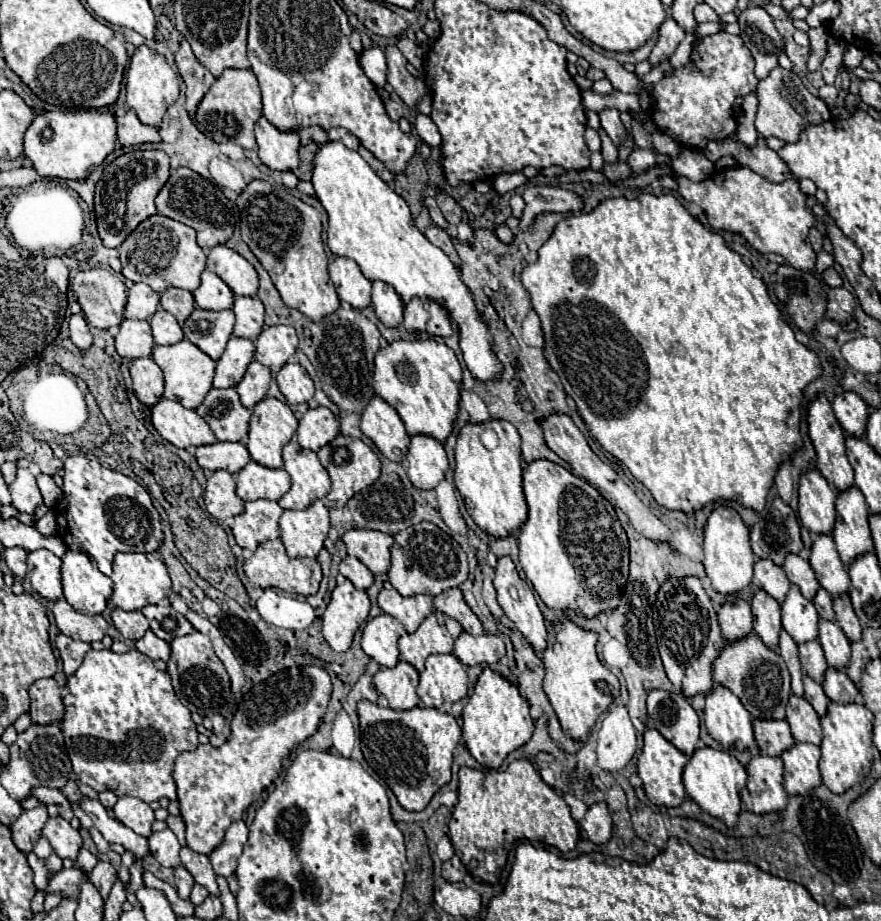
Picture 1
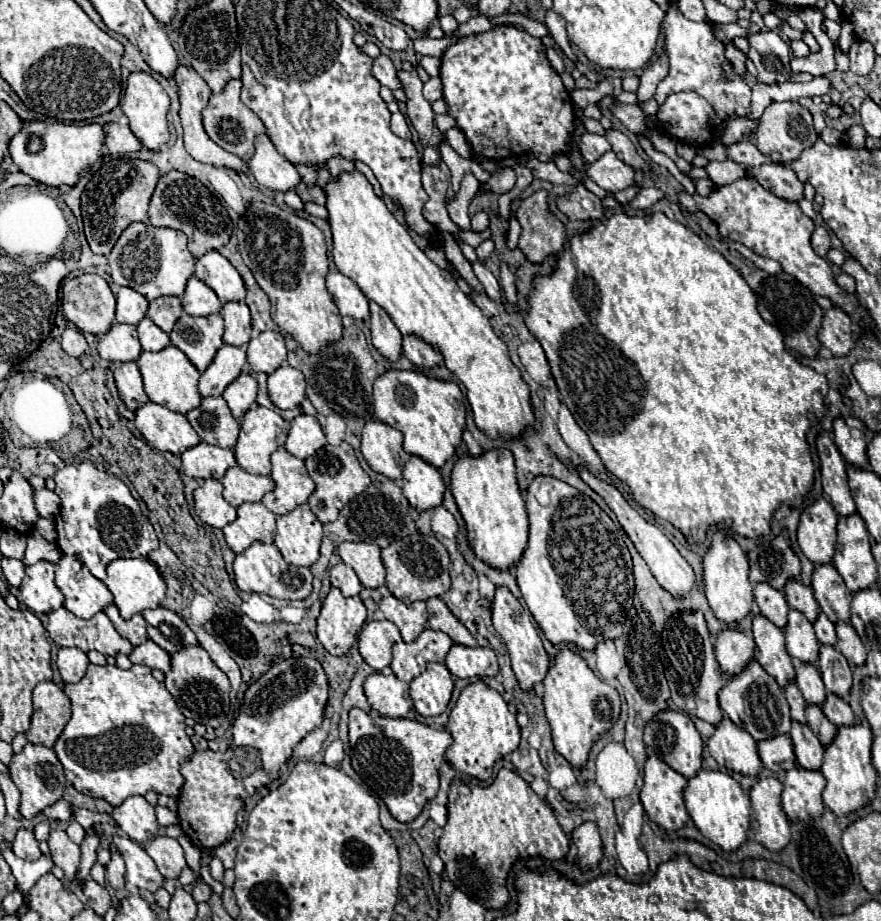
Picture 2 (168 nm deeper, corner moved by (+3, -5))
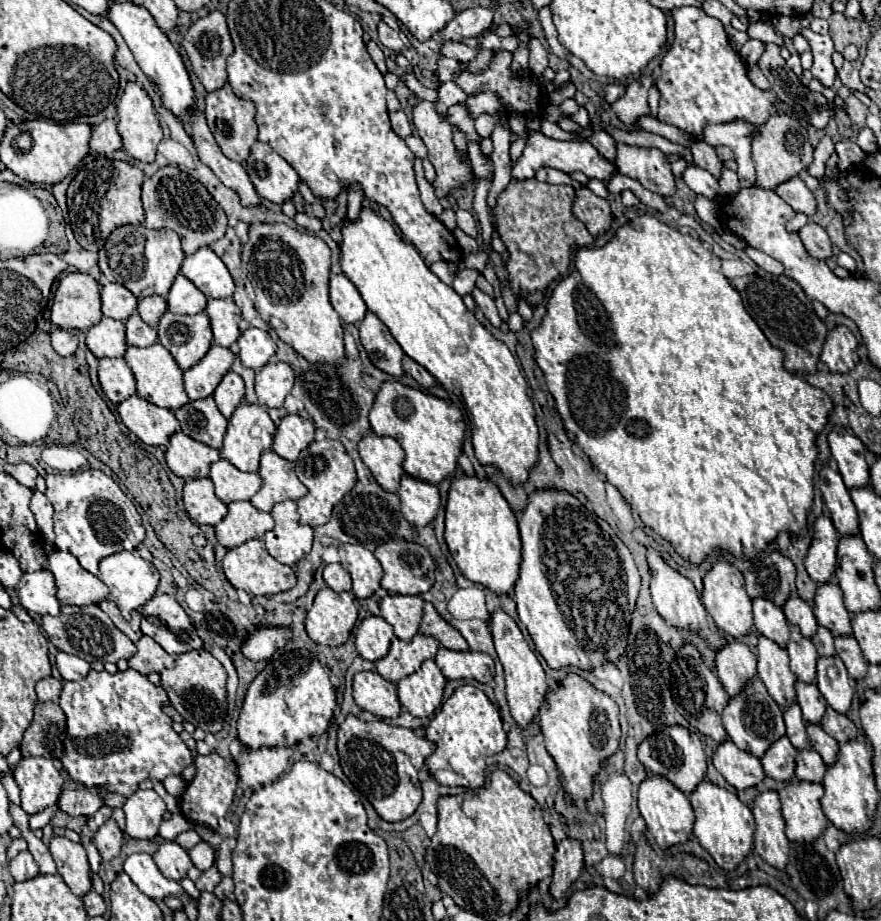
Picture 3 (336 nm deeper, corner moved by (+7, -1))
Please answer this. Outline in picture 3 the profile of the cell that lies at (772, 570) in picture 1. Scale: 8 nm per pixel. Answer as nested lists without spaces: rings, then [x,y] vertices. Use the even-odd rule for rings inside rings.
[[[755,598],[753,600],[753,616],[755,616],[755,628],[759,634],[775,640],[779,646],[785,646],[789,640],[789,624],[783,616],[781,608],[775,608],[771,600]]]

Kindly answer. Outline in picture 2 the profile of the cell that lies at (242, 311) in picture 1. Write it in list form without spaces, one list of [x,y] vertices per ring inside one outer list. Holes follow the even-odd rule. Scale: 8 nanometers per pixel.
[[[225,302],[219,310],[225,322],[223,342],[231,346],[245,346],[251,338],[251,316],[245,302]]]

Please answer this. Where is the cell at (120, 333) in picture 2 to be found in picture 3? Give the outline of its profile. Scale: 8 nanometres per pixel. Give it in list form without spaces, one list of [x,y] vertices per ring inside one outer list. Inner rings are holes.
[[[101,318],[97,326],[87,332],[87,348],[97,356],[125,356],[127,340],[125,340],[125,324],[113,318]]]

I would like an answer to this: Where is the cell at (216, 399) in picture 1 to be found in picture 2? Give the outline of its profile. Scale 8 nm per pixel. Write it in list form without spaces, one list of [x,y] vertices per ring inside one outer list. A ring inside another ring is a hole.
[[[221,396],[203,398],[197,408],[187,412],[187,420],[199,438],[219,448],[233,448],[239,436],[239,422],[231,416]]]

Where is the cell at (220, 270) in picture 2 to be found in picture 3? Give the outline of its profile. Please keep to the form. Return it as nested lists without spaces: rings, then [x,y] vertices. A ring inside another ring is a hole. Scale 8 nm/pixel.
[[[199,248],[183,260],[181,272],[207,296],[229,298],[235,292],[235,282],[223,260],[211,248]]]

